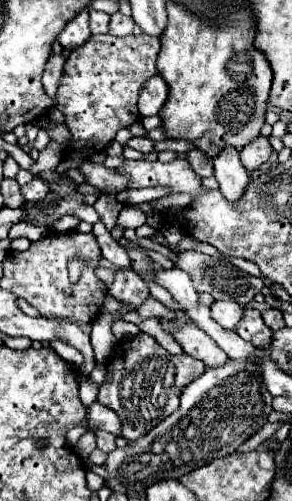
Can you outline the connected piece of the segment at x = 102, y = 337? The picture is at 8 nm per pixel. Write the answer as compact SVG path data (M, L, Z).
M119 303L119 309L115 313L103 313L99 315L99 319L93 323L93 331L91 331L91 345L95 351L95 361L99 365L105 365L111 355L113 355L113 347L115 347L115 335L111 331L111 325L115 319L123 319L127 313L131 313L133 307L127 303Z

